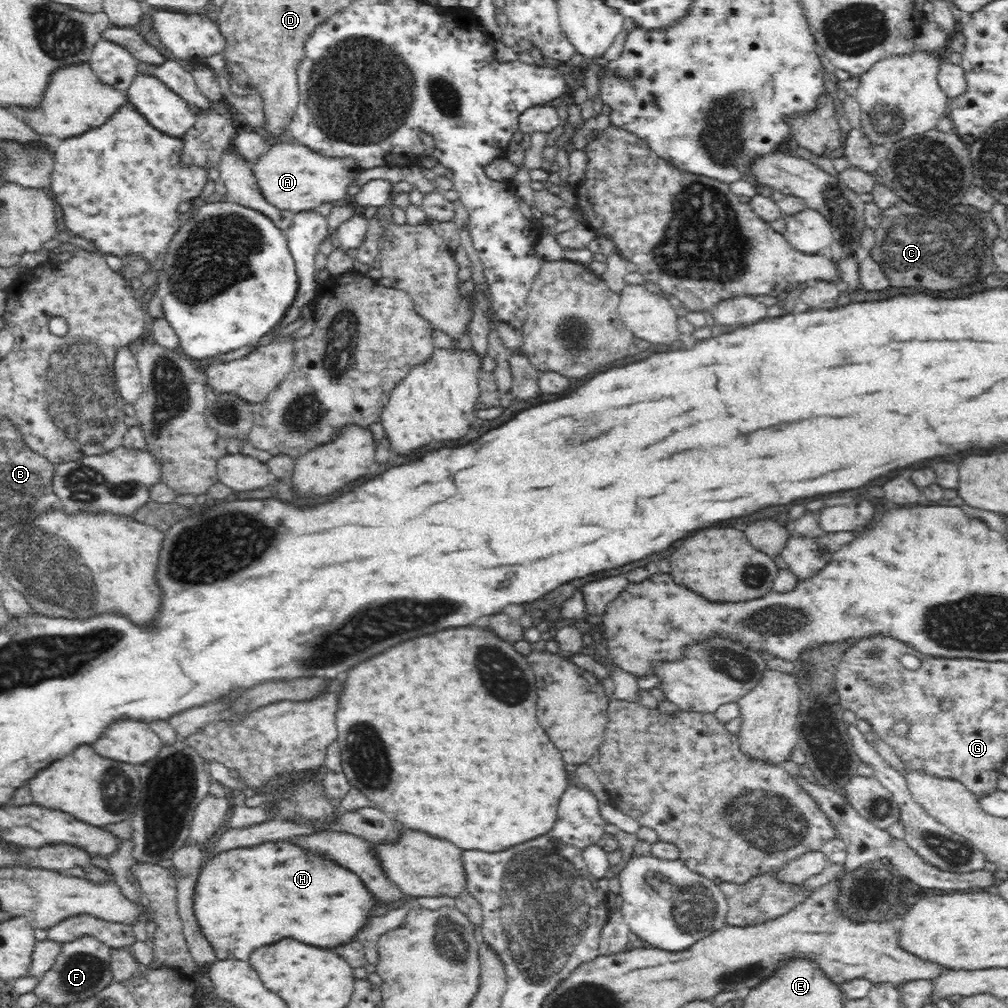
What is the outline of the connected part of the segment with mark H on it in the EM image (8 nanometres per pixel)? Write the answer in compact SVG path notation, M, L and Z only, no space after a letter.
M268 841L252 847L241 847L228 850L227 852L214 855L211 859L208 859L204 866L200 869L200 876L196 885L194 893L194 912L198 922L200 923L204 936L208 938L210 944L214 947L214 952L220 960L236 959L236 960L248 960L248 956L258 950L260 946L266 946L266 944L274 944L282 938L296 938L298 942L304 942L304 944L312 944L312 946L324 946L324 948L332 948L332 946L340 946L340 944L348 944L354 940L354 936L368 924L368 920L372 918L372 912L376 908L376 902L372 898L372 894L366 890L364 882L356 876L356 872L350 872L338 864L332 864L332 860L324 858L328 854L320 853L319 850L314 850L316 854L310 854L306 850L312 850L305 848L305 846L294 845L293 843L286 841Z

